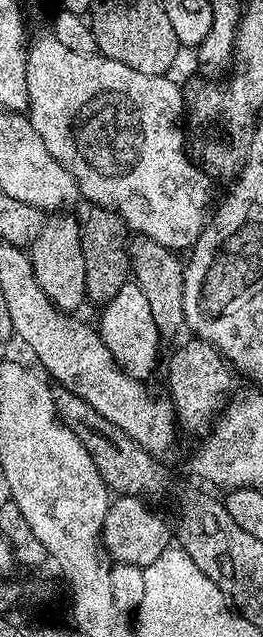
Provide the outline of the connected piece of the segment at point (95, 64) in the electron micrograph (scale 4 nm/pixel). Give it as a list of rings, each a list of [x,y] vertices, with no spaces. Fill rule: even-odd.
[[[45,34],[41,40],[31,41],[30,47],[27,49],[26,57],[28,64],[26,66],[26,86],[28,87],[28,106],[26,115],[30,123],[33,124],[35,130],[38,130],[39,137],[46,144],[46,148],[50,150],[50,154],[54,156],[70,172],[76,180],[79,188],[79,195],[83,199],[89,200],[95,206],[102,208],[111,208],[124,219],[128,228],[133,233],[150,238],[154,242],[158,242],[162,246],[173,250],[191,249],[196,243],[198,237],[202,234],[205,224],[210,219],[210,207],[208,203],[212,200],[213,181],[202,177],[202,172],[194,163],[191,155],[186,151],[186,132],[182,127],[182,117],[186,112],[186,96],[171,79],[171,75],[151,76],[150,74],[138,74],[138,70],[130,70],[130,66],[126,66],[117,60],[111,60],[99,54],[89,54],[86,52],[75,52],[74,50],[66,50],[66,46],[62,46],[60,42],[55,40],[51,35]]]

